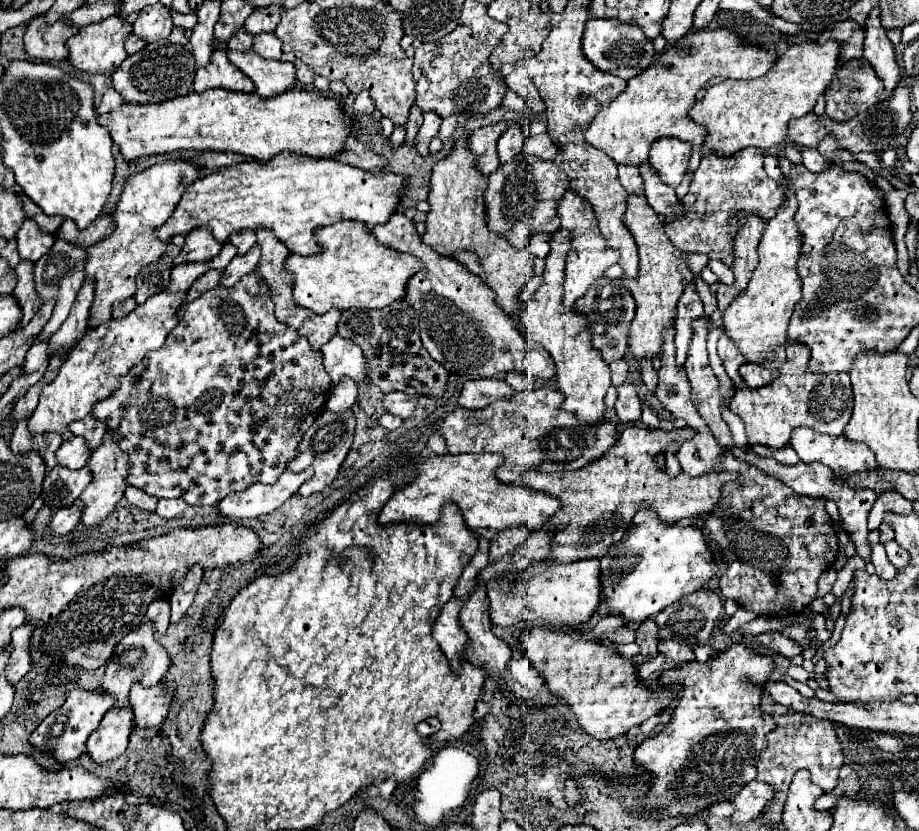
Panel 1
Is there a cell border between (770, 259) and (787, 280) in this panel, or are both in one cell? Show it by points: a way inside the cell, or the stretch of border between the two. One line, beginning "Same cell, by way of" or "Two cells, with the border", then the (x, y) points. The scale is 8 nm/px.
Same cell, by way of (778, 270)

